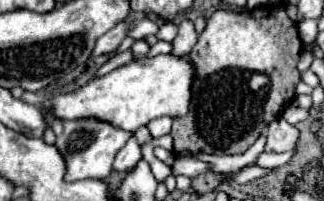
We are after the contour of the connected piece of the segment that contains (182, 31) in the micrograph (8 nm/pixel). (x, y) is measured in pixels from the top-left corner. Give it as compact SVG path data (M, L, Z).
M183 19L179 23L179 33L173 39L173 55L189 55L189 51L193 49L193 45L197 43L197 33L193 27L191 19Z

